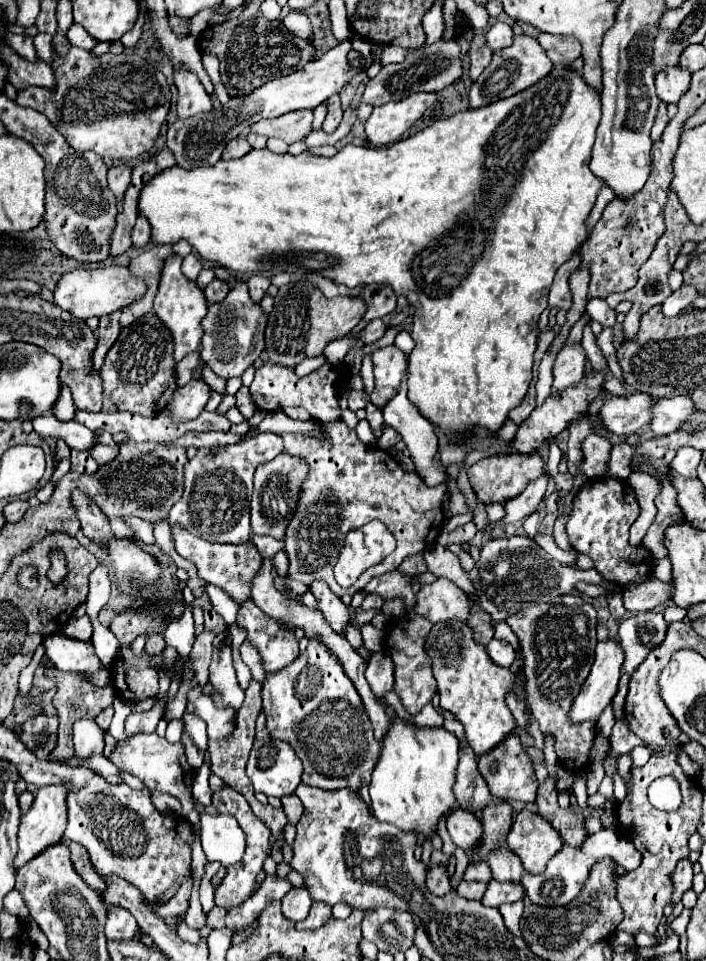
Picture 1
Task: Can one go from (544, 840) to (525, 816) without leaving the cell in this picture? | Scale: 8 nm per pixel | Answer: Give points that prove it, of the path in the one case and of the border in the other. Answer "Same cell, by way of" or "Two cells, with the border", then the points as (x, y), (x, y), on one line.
Same cell, by way of (537, 823)

